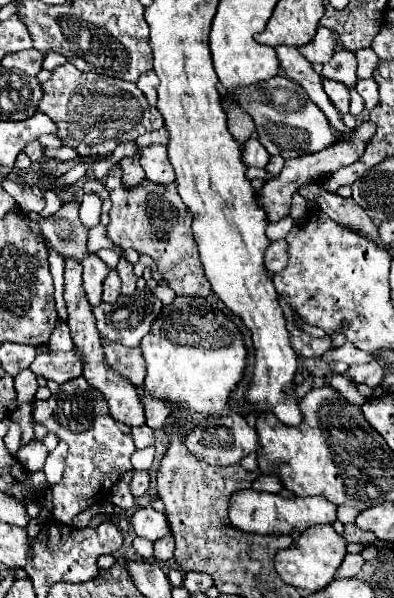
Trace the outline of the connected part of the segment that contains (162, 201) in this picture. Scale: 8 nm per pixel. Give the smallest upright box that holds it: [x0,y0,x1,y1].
[105,166,211,298]

